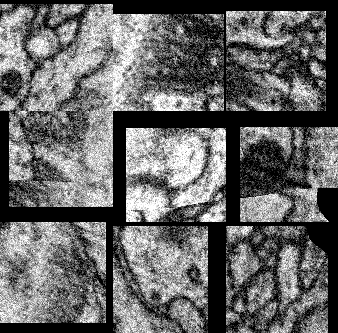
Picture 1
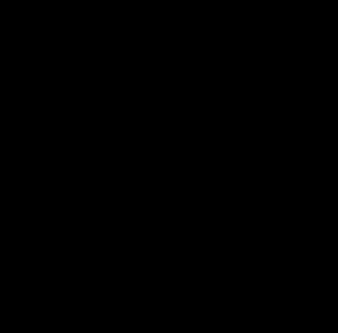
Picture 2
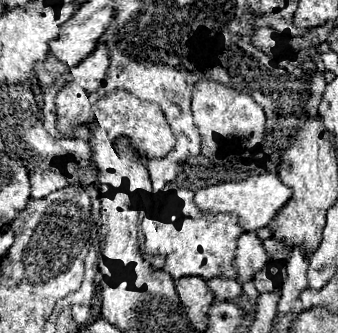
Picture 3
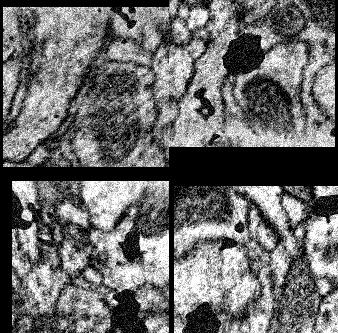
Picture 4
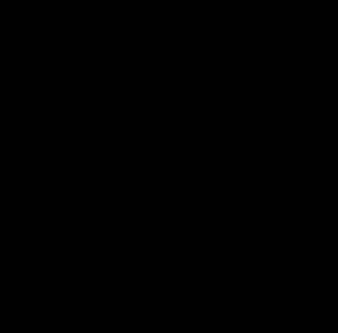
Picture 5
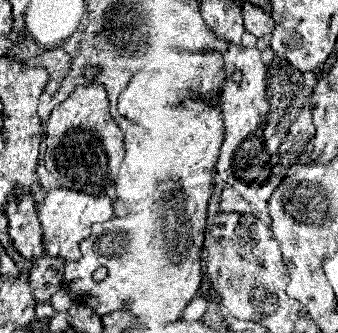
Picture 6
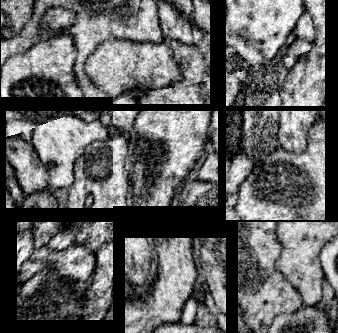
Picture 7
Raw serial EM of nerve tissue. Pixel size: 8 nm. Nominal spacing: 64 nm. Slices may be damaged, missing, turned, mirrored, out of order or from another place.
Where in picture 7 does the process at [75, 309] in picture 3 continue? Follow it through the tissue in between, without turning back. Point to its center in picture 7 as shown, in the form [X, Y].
[188, 317]

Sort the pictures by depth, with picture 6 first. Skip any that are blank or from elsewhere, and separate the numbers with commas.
6, 7, 4, 1, 3

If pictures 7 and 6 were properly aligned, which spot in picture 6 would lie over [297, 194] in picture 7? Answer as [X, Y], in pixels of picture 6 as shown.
[319, 213]

